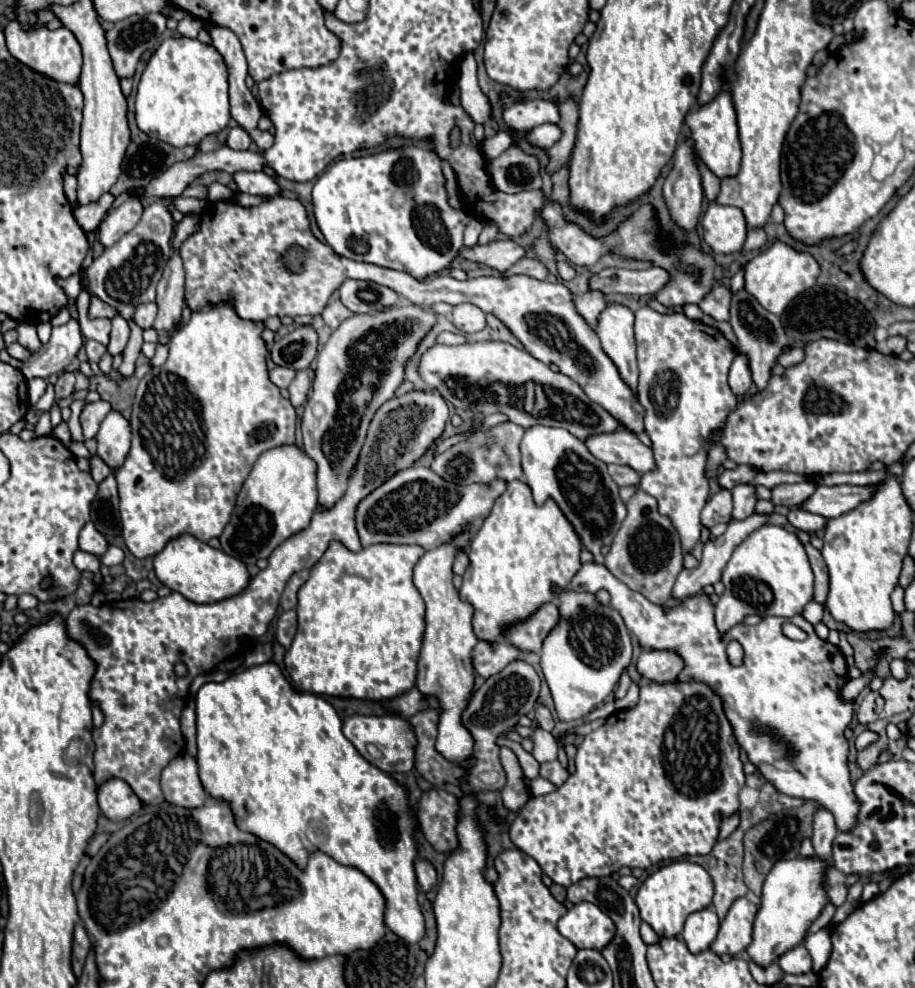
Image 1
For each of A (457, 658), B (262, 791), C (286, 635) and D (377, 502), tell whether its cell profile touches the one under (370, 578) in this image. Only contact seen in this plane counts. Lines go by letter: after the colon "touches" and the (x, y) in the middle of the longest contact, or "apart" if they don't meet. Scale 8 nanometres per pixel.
A: touches (423, 617)
B: touches (305, 691)
C: touches (296, 627)
D: touches (396, 543)

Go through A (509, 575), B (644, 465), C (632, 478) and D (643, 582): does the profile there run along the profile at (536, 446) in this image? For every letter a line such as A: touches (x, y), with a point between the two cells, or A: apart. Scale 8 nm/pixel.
A: touches (558, 507)
B: touches (594, 455)
C: touches (612, 477)
D: touches (620, 524)

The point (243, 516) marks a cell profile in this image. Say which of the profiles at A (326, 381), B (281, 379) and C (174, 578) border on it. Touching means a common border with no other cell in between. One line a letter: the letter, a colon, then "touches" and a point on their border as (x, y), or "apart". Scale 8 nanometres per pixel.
A: touches (316, 471)
B: apart
C: touches (234, 556)

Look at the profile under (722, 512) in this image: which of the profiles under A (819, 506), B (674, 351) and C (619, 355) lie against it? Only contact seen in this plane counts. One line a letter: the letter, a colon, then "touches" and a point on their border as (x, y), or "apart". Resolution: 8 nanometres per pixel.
A: apart
B: touches (702, 508)
C: apart

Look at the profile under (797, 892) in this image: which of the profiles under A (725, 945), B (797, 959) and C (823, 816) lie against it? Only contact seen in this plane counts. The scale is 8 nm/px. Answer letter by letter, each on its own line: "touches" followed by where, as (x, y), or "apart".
A: touches (752, 927)
B: touches (788, 949)
C: touches (822, 857)

